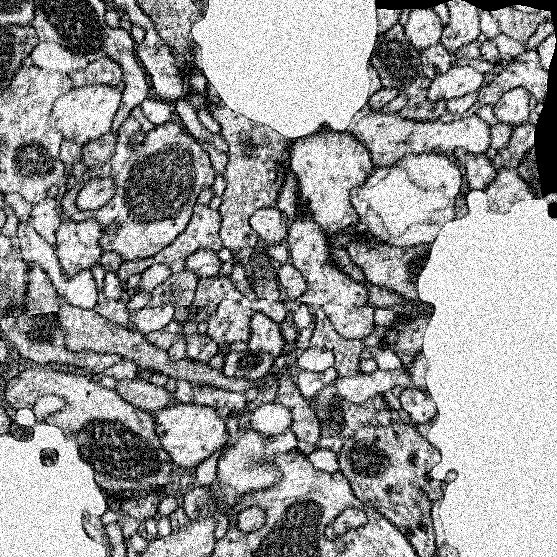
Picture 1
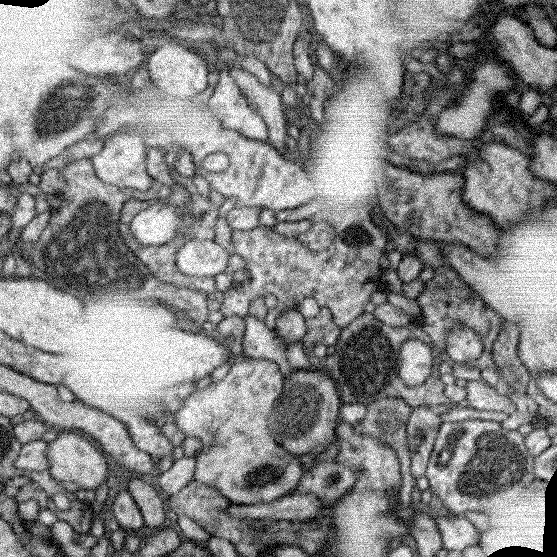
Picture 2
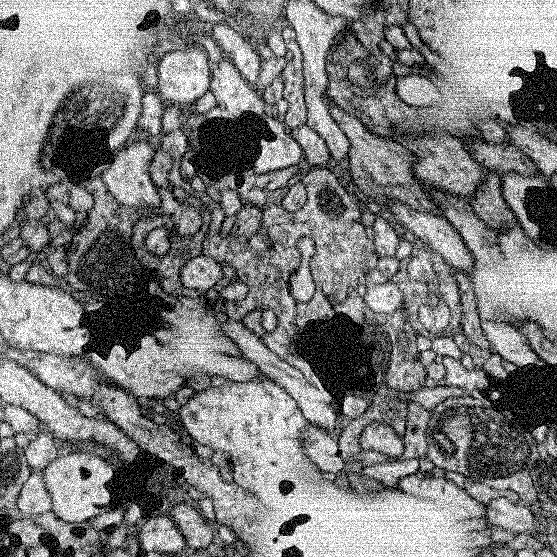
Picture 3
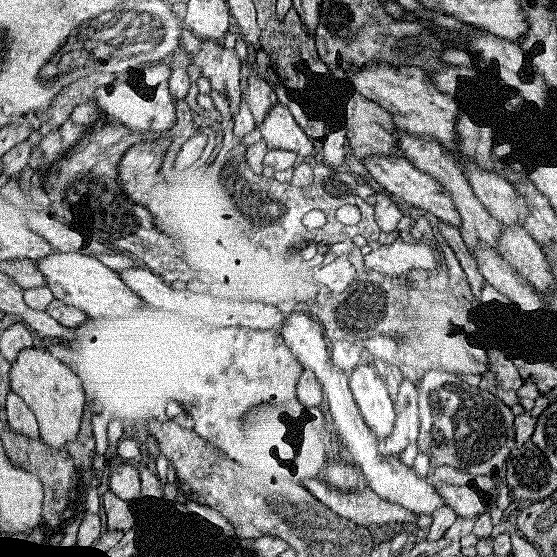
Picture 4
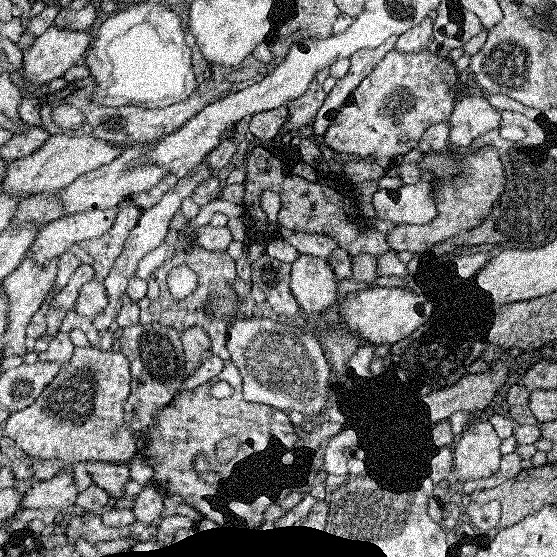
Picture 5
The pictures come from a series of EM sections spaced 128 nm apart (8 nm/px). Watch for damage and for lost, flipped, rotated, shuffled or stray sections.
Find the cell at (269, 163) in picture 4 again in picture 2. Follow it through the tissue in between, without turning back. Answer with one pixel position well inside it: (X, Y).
(295, 215)

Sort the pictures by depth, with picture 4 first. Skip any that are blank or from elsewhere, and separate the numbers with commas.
4, 3, 2, 5, 1

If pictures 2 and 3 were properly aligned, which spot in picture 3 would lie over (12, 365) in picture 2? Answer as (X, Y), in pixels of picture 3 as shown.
(28, 381)

